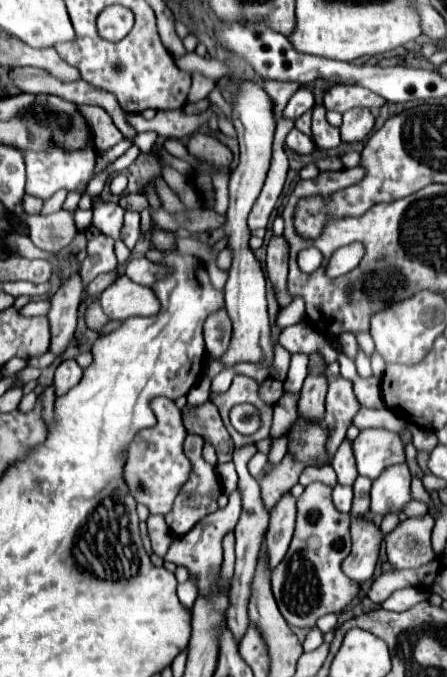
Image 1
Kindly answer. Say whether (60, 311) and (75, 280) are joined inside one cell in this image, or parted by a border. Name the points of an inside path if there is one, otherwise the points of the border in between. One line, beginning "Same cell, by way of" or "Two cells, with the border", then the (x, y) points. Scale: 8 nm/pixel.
Same cell, by way of (65, 303)

